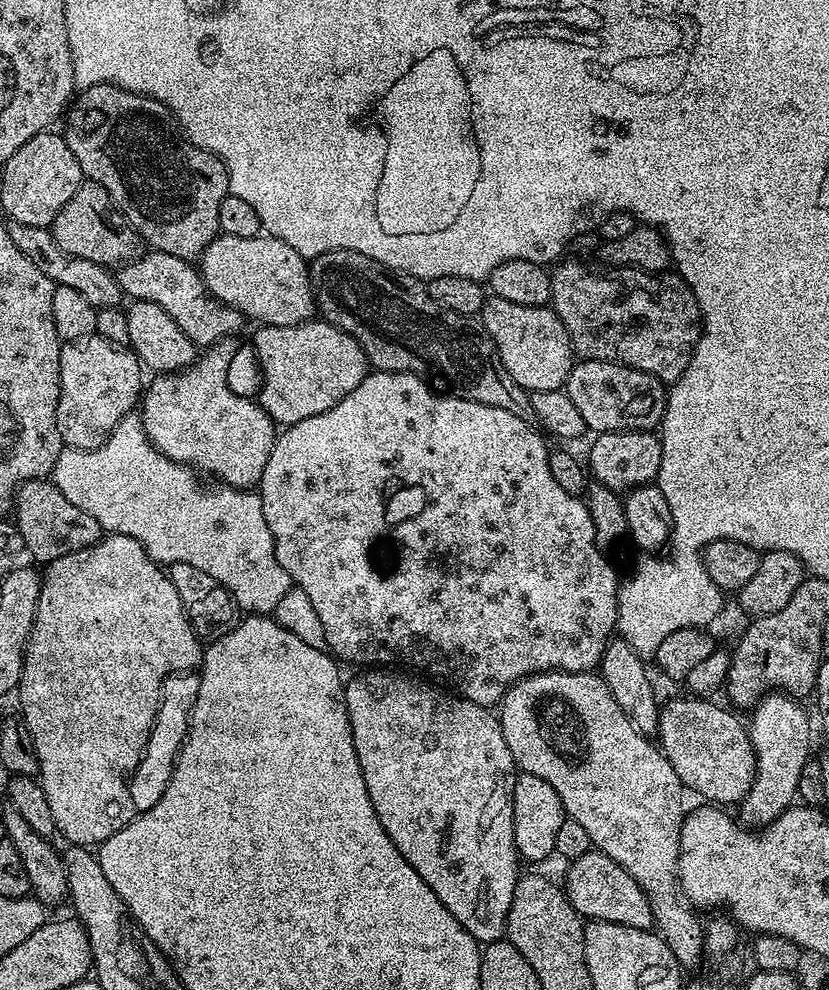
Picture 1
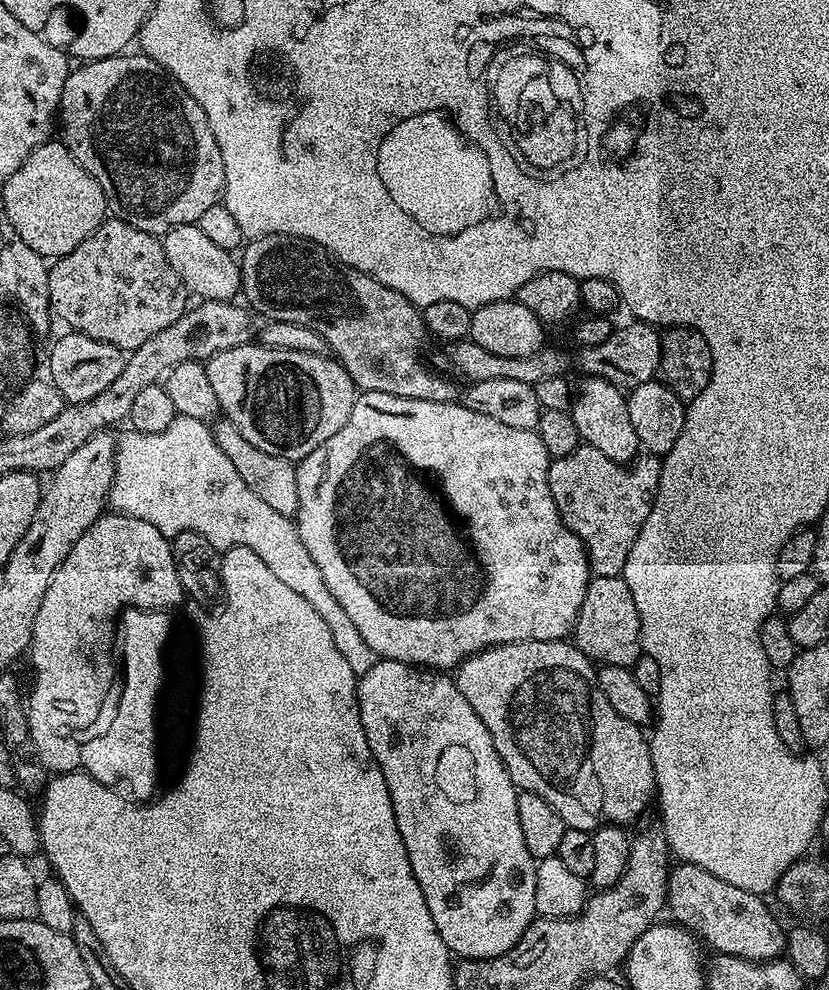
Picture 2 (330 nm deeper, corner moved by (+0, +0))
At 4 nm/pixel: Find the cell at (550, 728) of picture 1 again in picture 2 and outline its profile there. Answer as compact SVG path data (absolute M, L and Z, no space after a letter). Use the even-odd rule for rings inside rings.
M523 640L517 644L497 644L495 648L486 648L483 652L475 652L473 656L467 656L454 672L454 679L458 690L462 690L462 698L474 706L474 714L482 718L486 730L490 730L490 738L494 738L494 750L498 750L498 758L506 766L510 778L516 783L517 789L525 792L538 794L561 818L564 819L565 825L578 830L592 832L601 827L602 822L615 824L617 826L628 826L631 820L636 820L648 808L648 799L653 799L656 791L656 779L654 778L654 766L652 765L652 749L649 741L642 733L641 725L626 722L610 702L606 702L606 694L596 685L597 669L593 661L583 656L577 650L575 643L561 642L558 640Z

